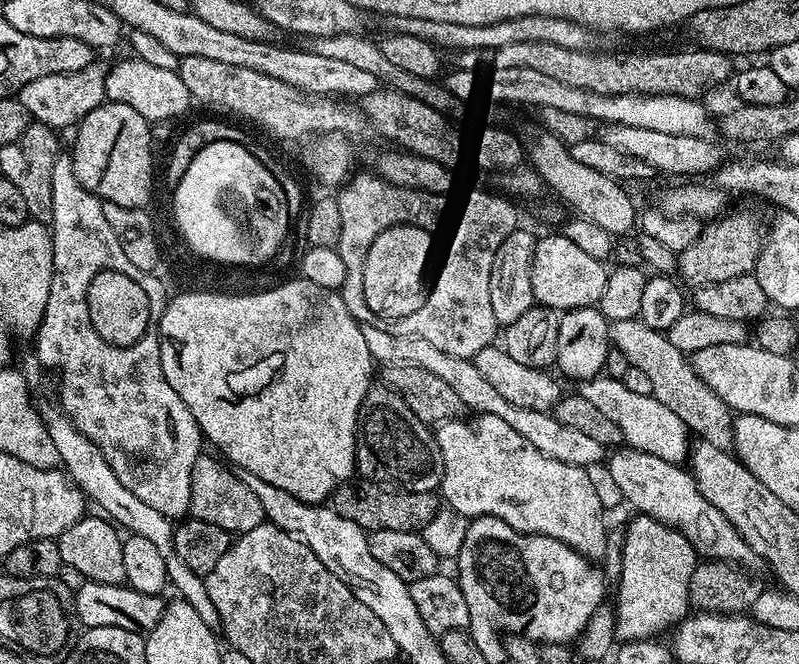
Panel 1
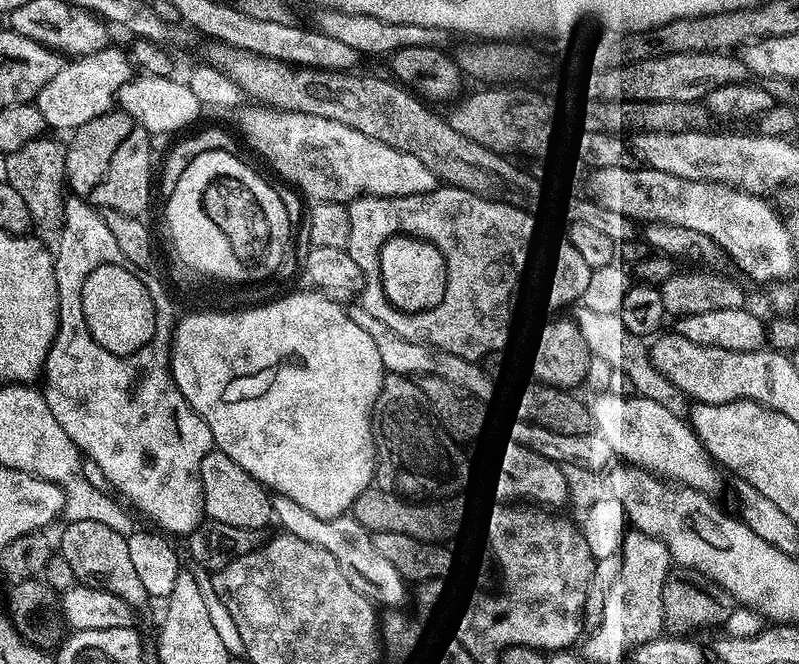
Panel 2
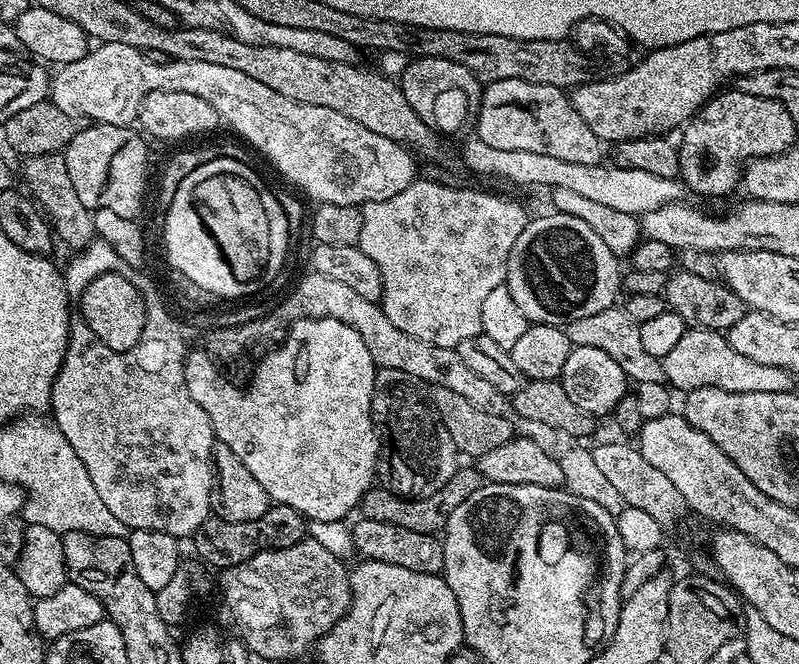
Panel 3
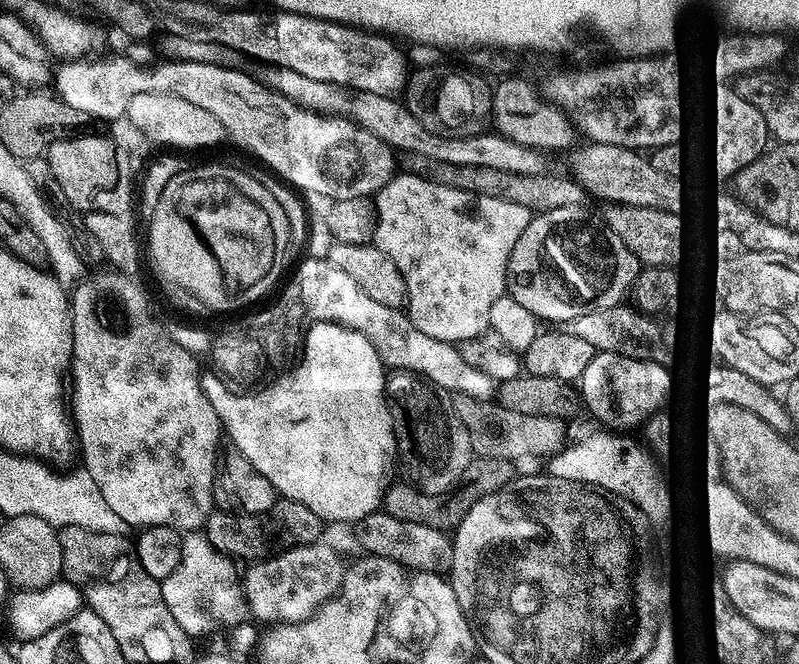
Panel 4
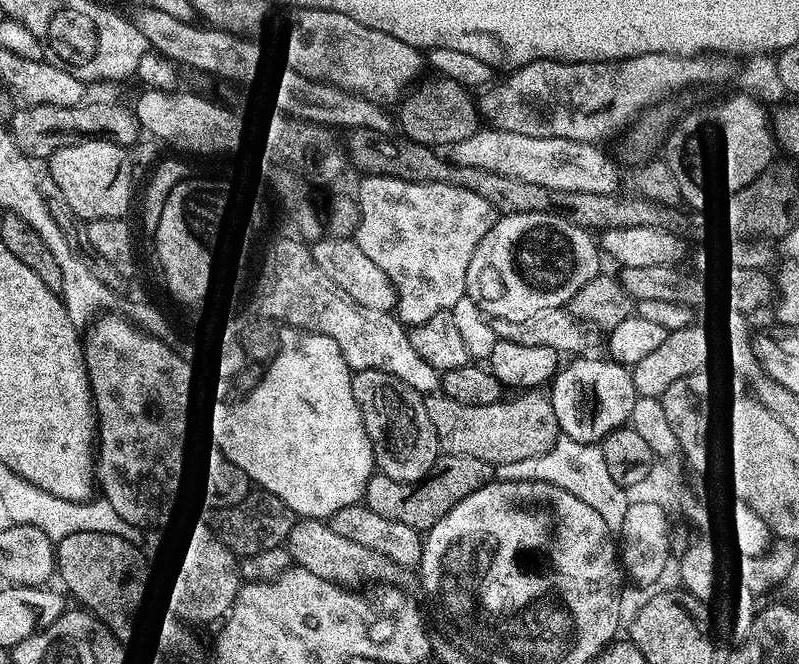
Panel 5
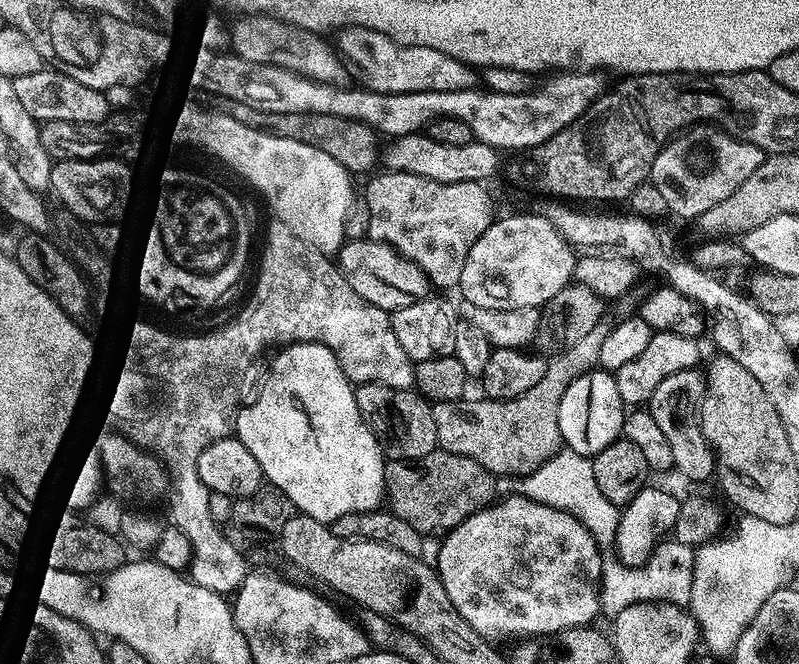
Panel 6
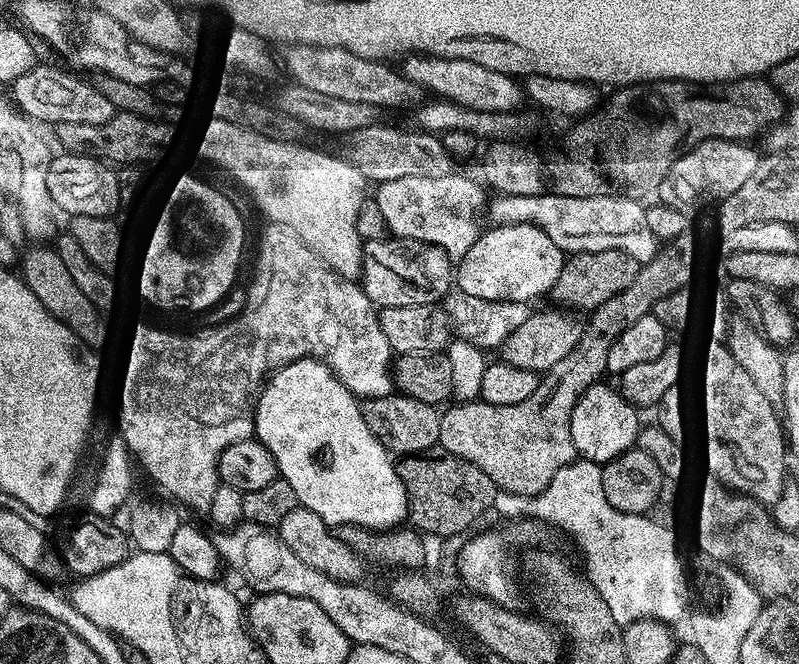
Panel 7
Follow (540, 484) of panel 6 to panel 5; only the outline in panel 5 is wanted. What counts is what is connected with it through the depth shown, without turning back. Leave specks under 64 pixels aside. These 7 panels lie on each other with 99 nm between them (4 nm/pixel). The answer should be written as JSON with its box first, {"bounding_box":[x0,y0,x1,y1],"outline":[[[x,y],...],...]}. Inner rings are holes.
{"bounding_box":[500,437,629,532],"outline":[[[559,437],[555,445],[543,455],[518,460],[500,468],[501,479],[506,481],[546,481],[585,502],[605,519],[606,524],[613,532],[619,531],[623,522],[623,515],[629,504],[625,489],[620,488],[606,467],[605,456],[599,445],[574,442],[573,439]]]}

